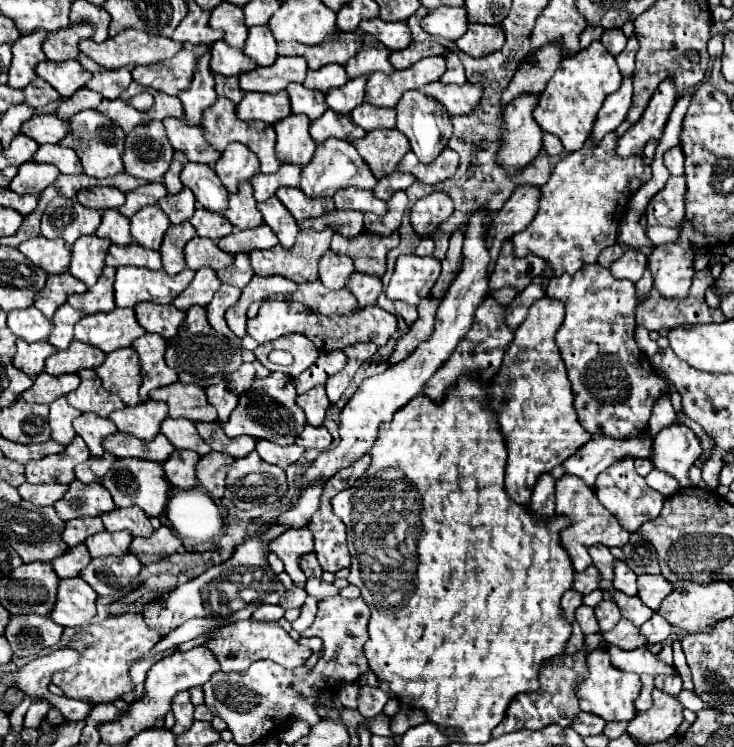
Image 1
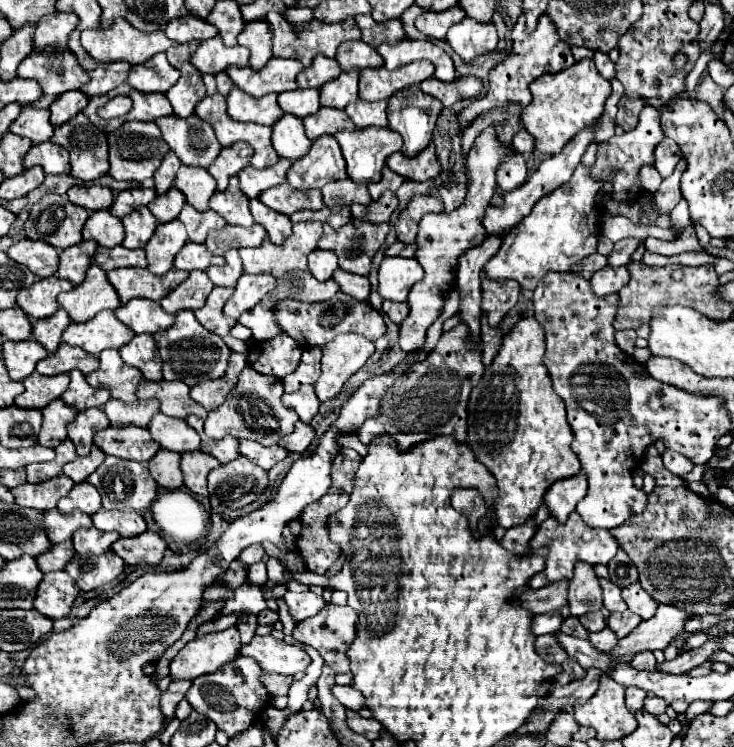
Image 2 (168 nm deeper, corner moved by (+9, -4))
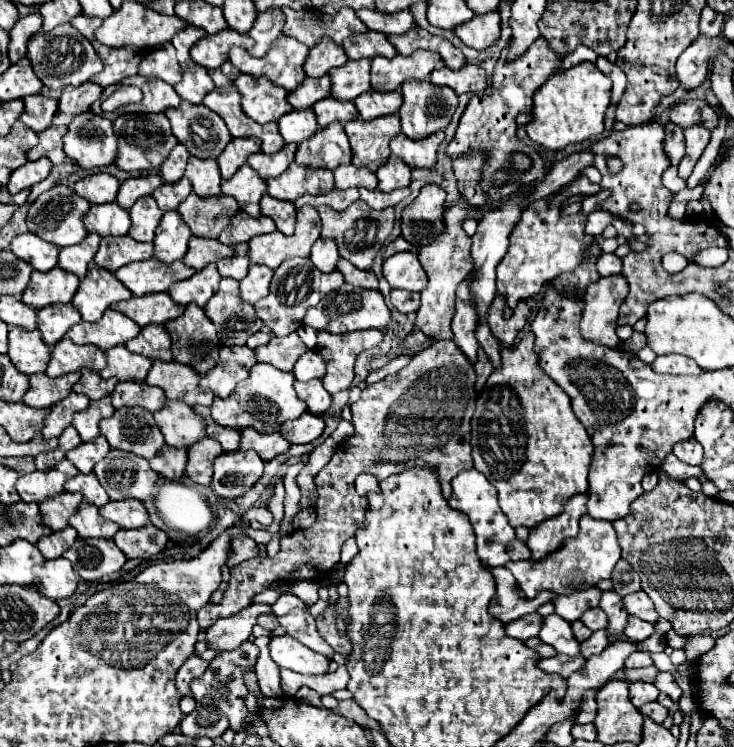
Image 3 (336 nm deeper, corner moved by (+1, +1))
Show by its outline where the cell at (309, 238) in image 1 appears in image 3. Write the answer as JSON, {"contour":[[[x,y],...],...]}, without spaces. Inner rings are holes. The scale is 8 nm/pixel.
{"contour":[[[315,207],[297,209],[295,233],[291,237],[281,231],[273,231],[269,235],[257,235],[249,241],[249,257],[251,263],[267,265],[269,269],[277,269],[281,261],[289,257],[309,257],[313,243],[321,235],[321,219]]]}

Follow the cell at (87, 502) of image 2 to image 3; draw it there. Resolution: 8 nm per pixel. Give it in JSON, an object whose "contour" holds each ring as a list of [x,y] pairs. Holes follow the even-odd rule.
{"contour":[[[79,473],[79,475],[75,475],[73,479],[69,479],[65,483],[65,489],[67,491],[79,491],[89,503],[93,503],[97,507],[101,507],[101,505],[105,505],[109,501],[105,489],[97,481],[97,477],[93,477],[93,473],[87,473],[87,475]]]}

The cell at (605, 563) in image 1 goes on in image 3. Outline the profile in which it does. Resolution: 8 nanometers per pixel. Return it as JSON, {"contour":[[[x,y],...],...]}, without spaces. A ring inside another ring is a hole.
{"contour":[[[593,587],[593,589],[581,589],[577,593],[569,593],[569,595],[557,595],[557,597],[553,597],[551,603],[555,605],[555,613],[559,617],[573,623],[587,609],[597,607],[599,599],[601,599],[601,591],[597,587]]]}

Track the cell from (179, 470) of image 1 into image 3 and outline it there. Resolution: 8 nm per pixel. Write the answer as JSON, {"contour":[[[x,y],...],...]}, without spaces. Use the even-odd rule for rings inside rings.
{"contour":[[[163,445],[161,451],[149,459],[151,467],[165,479],[179,481],[185,475],[185,465],[187,465],[187,449],[177,449]]]}

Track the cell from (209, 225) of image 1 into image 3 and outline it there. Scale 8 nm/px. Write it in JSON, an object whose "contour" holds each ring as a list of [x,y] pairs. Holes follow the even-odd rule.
{"contour":[[[191,193],[177,211],[195,237],[219,237],[239,207],[237,201],[227,195],[199,197]]]}

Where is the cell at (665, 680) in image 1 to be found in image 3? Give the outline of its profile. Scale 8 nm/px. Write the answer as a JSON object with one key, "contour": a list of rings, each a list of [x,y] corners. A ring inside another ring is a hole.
{"contour":[[[653,701],[653,703],[649,703],[649,705],[643,705],[639,711],[641,711],[641,715],[653,719],[653,721],[659,723],[659,725],[661,725],[661,723],[665,721],[665,717],[667,717],[667,709],[665,709],[663,705],[659,705],[657,701]]]}

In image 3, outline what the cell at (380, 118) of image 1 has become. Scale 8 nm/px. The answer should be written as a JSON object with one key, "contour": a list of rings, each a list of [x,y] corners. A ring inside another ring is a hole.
{"contour":[[[367,91],[355,99],[357,111],[361,119],[375,119],[381,115],[393,115],[401,107],[401,93],[379,93],[379,91]]]}

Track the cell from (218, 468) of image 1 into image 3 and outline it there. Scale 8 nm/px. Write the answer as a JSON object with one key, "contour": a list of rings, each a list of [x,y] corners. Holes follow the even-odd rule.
{"contour":[[[203,437],[195,445],[189,447],[189,463],[185,469],[185,475],[199,485],[209,485],[213,477],[213,461],[217,455],[221,455],[223,449],[217,445],[217,441]]]}

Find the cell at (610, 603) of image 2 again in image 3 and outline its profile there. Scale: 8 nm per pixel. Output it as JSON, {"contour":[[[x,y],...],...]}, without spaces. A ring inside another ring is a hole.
{"contour":[[[605,591],[601,595],[601,601],[599,601],[599,607],[607,613],[607,633],[609,635],[621,635],[625,625],[627,625],[627,613],[625,613],[625,607],[623,607],[623,601],[621,597],[617,597],[617,593],[613,591]]]}

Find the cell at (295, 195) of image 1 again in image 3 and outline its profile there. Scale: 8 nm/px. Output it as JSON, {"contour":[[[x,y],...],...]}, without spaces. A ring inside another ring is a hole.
{"contour":[[[293,163],[283,175],[269,179],[269,195],[275,199],[287,199],[287,201],[295,201],[297,197],[309,193],[309,195],[323,195],[329,193],[333,189],[333,173],[327,169],[307,169],[305,165],[297,165]]]}

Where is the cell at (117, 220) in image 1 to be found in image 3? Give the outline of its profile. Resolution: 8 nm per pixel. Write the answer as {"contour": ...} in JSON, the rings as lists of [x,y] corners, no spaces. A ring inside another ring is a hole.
{"contour":[[[115,201],[103,205],[91,205],[89,213],[83,219],[89,233],[97,233],[101,237],[119,237],[125,235],[131,227],[129,211],[121,209]]]}

